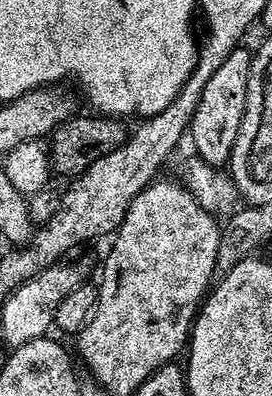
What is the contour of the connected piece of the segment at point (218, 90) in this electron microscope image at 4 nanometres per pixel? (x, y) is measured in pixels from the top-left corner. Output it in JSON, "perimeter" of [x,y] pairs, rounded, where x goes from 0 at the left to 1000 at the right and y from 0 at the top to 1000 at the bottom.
{"perimeter":[[[879,116],[824,146],[824,157],[794,187],[765,202],[765,217],[750,217],[750,237],[735,237],[735,258],[713,280],[713,295],[699,301],[691,354],[713,361],[724,402],[746,404],[776,419],[831,419],[846,412],[853,369],[868,359],[868,338],[890,318],[890,290],[904,275],[919,207],[923,124]]]}

